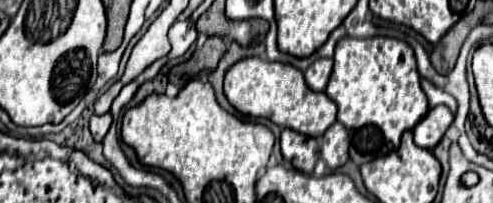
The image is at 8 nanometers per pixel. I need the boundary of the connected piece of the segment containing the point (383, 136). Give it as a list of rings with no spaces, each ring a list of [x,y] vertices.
[[[388,36],[342,38],[336,44],[334,70],[326,94],[338,106],[338,122],[350,132],[350,158],[358,166],[398,150],[400,136],[406,130],[412,130],[428,112],[414,50],[406,42]]]

